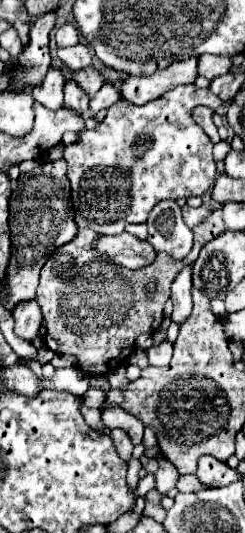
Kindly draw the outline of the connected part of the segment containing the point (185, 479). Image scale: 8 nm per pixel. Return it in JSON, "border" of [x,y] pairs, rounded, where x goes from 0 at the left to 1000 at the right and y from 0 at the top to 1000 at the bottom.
{"border":[[[739,891],[714,906],[722,921],[739,925],[788,925],[788,921],[812,921],[812,917],[837,917],[837,910],[812,906],[812,899],[796,891]]]}

